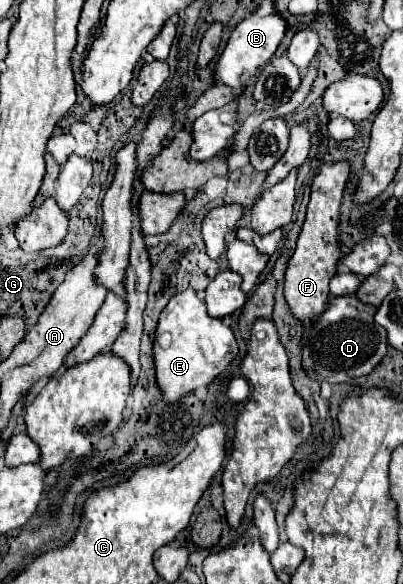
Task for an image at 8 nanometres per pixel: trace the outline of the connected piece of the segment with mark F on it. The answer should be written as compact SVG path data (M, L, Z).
M347 160L327 162L321 166L319 174L311 184L307 218L303 222L301 234L297 238L297 248L285 272L285 298L291 306L291 312L303 322L311 322L327 306L329 280L335 276L335 266L341 260L341 248L337 246L337 216L349 174L351 166Z

